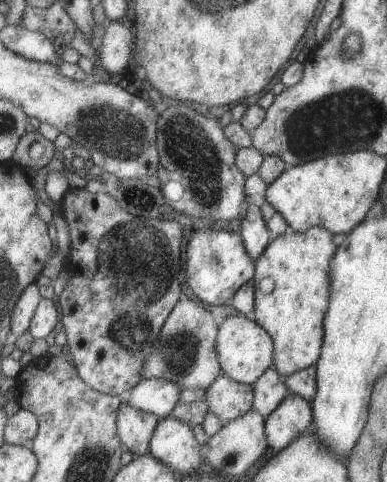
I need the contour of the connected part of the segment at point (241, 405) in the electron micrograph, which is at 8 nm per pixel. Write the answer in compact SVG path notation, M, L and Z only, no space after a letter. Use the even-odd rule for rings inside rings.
M218 374L205 389L207 406L225 424L252 408L253 387Z

